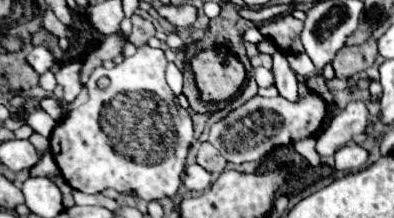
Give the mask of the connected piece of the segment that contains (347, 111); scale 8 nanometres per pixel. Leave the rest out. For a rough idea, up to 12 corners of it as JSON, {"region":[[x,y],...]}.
{"region":[[351,101],[317,139],[333,155],[369,125],[363,101]]}

